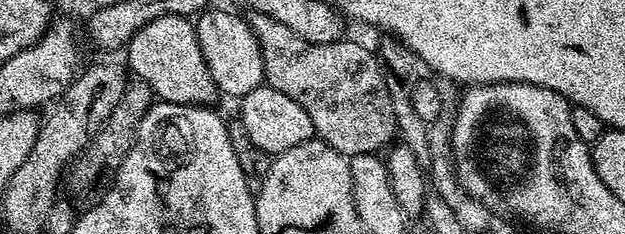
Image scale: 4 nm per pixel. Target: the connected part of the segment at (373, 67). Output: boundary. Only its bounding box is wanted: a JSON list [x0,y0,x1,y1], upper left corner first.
[262,30,398,157]

